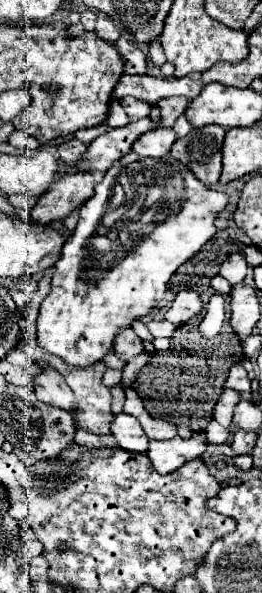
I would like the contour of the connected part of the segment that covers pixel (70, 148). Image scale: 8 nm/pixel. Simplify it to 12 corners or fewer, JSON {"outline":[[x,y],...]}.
{"outline":[[66,138],[58,146],[60,158],[70,166],[84,154],[86,144]]}

